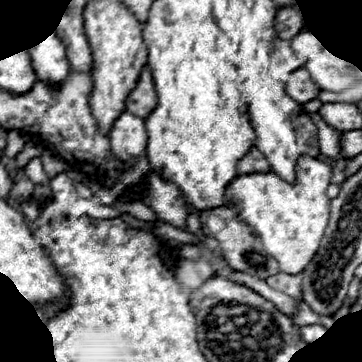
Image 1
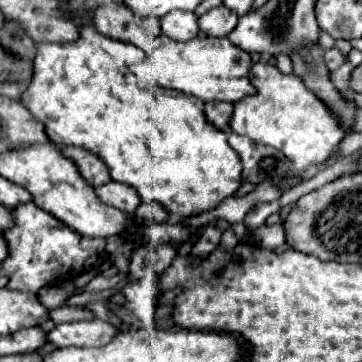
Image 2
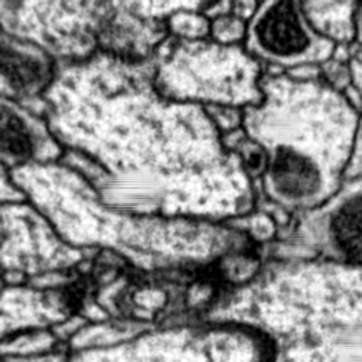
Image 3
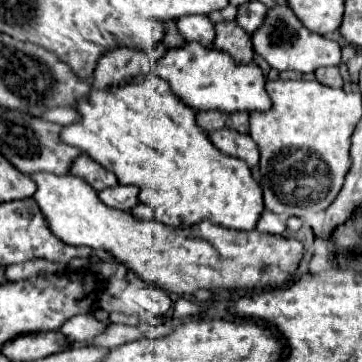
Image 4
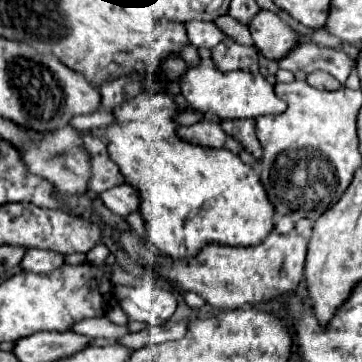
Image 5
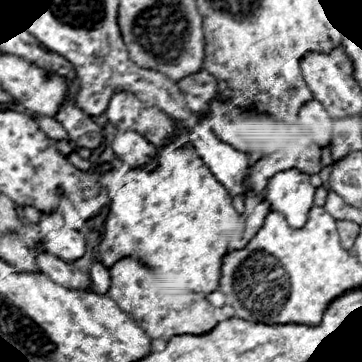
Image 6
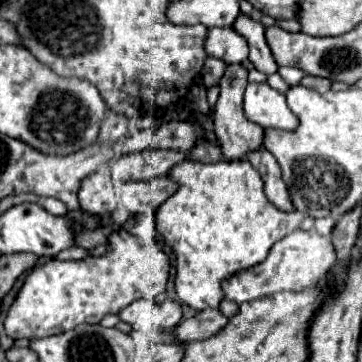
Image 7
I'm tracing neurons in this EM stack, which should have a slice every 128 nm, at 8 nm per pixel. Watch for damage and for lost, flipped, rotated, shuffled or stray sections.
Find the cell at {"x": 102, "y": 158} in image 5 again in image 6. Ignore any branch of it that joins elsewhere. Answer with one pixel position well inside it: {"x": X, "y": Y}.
{"x": 156, "y": 126}

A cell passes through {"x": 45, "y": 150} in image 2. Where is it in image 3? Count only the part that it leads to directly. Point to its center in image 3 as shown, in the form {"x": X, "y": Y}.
{"x": 73, "y": 206}

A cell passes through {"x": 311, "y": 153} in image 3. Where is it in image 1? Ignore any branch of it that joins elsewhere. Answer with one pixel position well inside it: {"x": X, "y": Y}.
{"x": 290, "y": 220}

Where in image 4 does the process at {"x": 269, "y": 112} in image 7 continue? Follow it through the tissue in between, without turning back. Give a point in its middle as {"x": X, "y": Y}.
{"x": 203, "y": 77}

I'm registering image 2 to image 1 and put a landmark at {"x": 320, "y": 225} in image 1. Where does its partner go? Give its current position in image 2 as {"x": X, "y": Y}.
{"x": 296, "y": 92}

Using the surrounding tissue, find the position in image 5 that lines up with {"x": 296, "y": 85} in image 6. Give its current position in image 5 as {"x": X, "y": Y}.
{"x": 174, "y": 31}

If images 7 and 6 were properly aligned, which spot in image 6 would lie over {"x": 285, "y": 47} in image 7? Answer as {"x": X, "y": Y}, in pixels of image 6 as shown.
{"x": 351, "y": 183}

